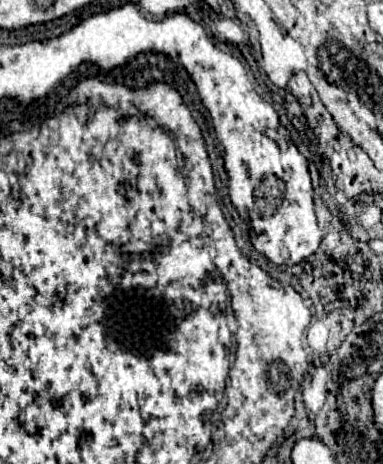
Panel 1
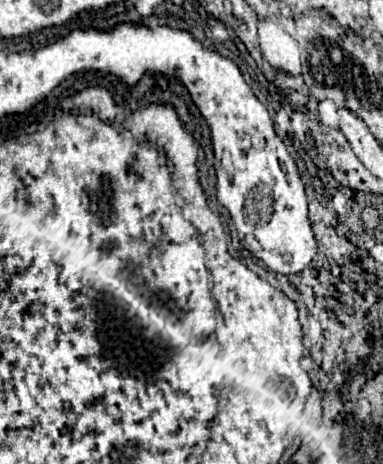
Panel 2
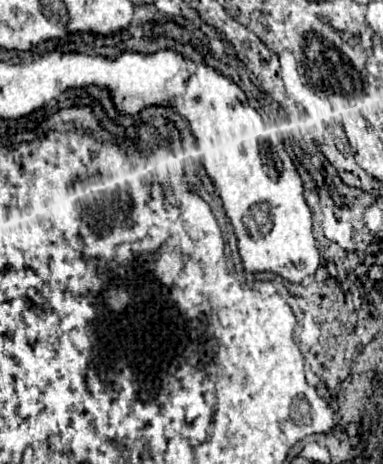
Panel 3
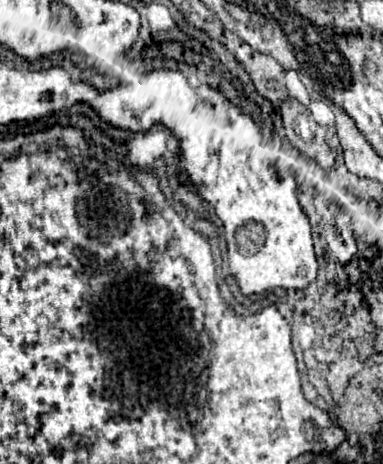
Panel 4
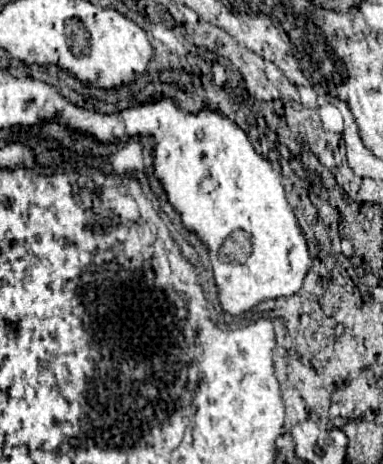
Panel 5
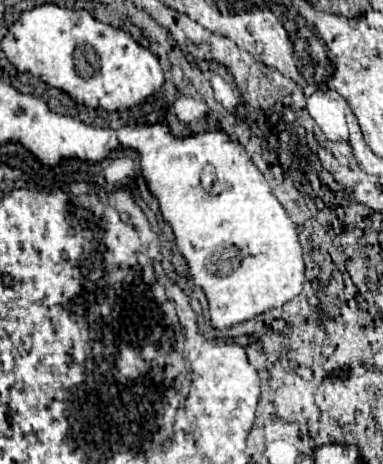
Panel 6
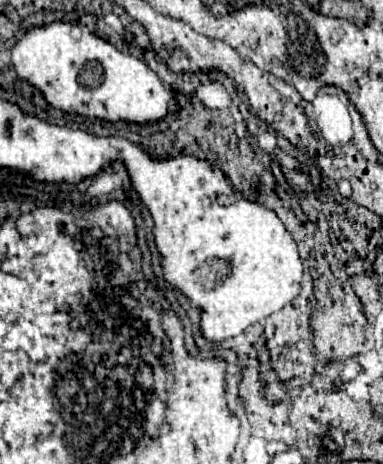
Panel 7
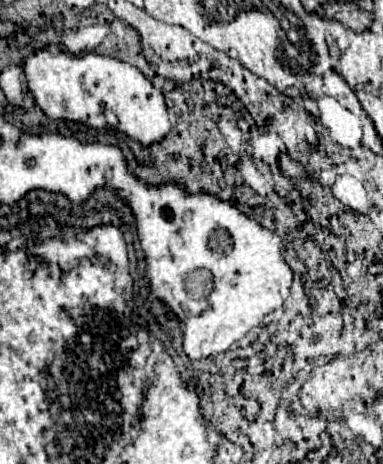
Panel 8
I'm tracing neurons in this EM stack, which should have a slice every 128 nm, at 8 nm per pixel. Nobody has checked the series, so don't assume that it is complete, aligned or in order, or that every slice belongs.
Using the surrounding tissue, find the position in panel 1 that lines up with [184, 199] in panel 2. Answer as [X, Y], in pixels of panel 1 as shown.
[187, 201]

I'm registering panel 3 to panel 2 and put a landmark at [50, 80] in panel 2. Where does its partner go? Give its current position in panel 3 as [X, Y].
[49, 83]

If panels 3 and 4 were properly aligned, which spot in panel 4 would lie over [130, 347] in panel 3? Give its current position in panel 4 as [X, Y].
[130, 350]

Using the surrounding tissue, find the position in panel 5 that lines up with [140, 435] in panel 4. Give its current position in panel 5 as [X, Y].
[136, 433]

